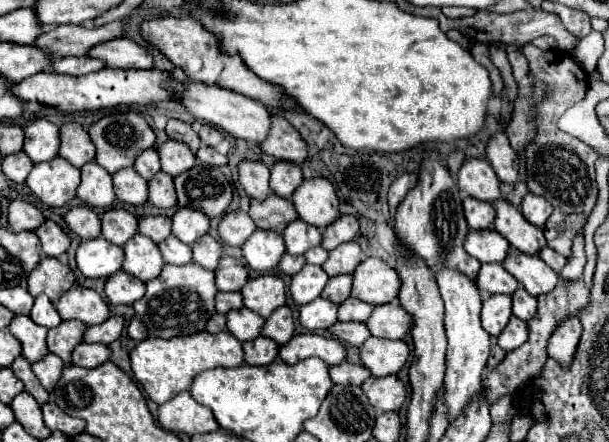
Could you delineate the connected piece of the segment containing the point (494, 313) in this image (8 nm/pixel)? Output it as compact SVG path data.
M489 295L483 299L481 323L489 335L499 335L511 317L511 297L509 295Z

